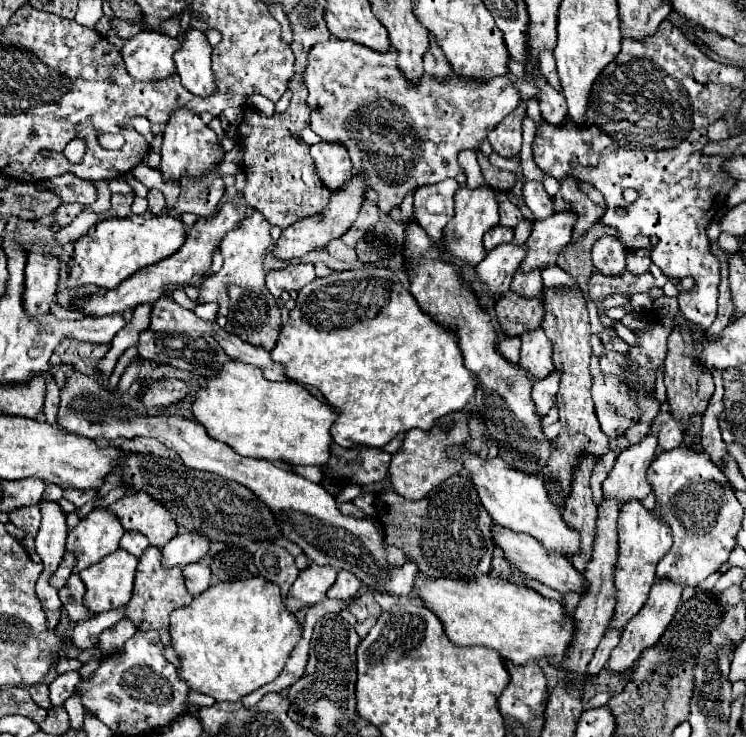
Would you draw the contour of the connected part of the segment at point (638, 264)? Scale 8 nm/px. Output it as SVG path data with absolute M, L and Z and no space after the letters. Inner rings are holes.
M637 250L635 256L627 256L627 272L631 272L633 276L641 276L649 270L651 258L647 250Z

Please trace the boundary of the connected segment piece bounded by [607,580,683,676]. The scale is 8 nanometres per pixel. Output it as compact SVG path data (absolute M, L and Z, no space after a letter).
M657 580L655 586L651 588L651 594L647 598L647 602L643 604L643 610L639 610L639 614L635 614L635 618L631 618L621 634L621 640L619 640L619 646L613 648L611 656L609 656L609 662L607 662L607 672L611 676L619 676L627 670L633 668L633 664L639 660L639 656L643 654L643 650L655 646L659 642L659 638L663 636L665 628L669 626L675 610L677 610L677 604L681 600L681 592L683 588L679 584L673 584L669 580Z

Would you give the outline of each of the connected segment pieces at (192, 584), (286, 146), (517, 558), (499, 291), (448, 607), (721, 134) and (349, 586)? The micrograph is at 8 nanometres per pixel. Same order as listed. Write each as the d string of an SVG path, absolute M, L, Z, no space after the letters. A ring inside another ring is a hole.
M195 562L183 568L183 580L191 596L199 596L209 588L211 582L211 570L205 562Z
M293 76L289 82L289 90L293 92L293 100L291 100L287 112L273 114L271 118L267 118L267 116L263 116L251 108L245 108L245 118L239 124L241 142L245 148L245 158L243 158L241 170L247 176L247 184L243 188L243 198L247 200L247 204L251 204L255 210L259 210L271 226L279 226L279 228L287 228L297 220L319 214L327 206L329 196L331 196L329 190L323 188L323 184L319 182L319 176L315 174L315 166L313 166L311 156L309 156L309 146L301 140L301 130L309 126L309 106L305 102L307 88L303 86L301 78Z
M493 526L491 528L493 538L495 538L495 546L499 546L503 550L503 558L507 562L511 562L511 566L515 566L519 572L523 572L525 576L565 594L565 592L585 592L585 578L583 574L579 574L571 562L567 558L563 558L563 554L551 554L549 550L543 550L543 546L539 546L539 542L535 538L531 538L529 534L515 534L507 528L501 526Z
M501 244L495 250L487 252L485 260L475 268L479 282L485 286L483 292L491 298L499 298L509 290L511 278L515 270L519 268L521 260L525 258L527 246L515 246L511 244Z
M489 574L459 580L419 576L415 578L415 592L423 606L433 610L433 614L443 622L443 630L453 644L491 648L515 664L525 664L545 656L549 662L559 666L575 632L573 618L563 612L561 602L543 598L531 588Z
M717 120L717 122L713 122L713 126L709 128L709 142L713 142L713 140L723 140L723 138L729 138L727 126L725 126L723 120Z
M337 570L337 580L335 584L327 590L327 598L341 598L341 600L351 600L351 596L359 590L361 582L351 574L349 570Z

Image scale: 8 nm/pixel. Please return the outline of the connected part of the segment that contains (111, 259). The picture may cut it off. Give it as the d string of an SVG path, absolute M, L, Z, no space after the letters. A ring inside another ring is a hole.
M127 216L127 218L109 218L97 222L87 234L73 242L73 264L69 268L67 288L95 284L99 288L111 290L117 288L125 278L137 270L151 266L167 256L175 254L185 242L185 228L181 220L171 216Z

